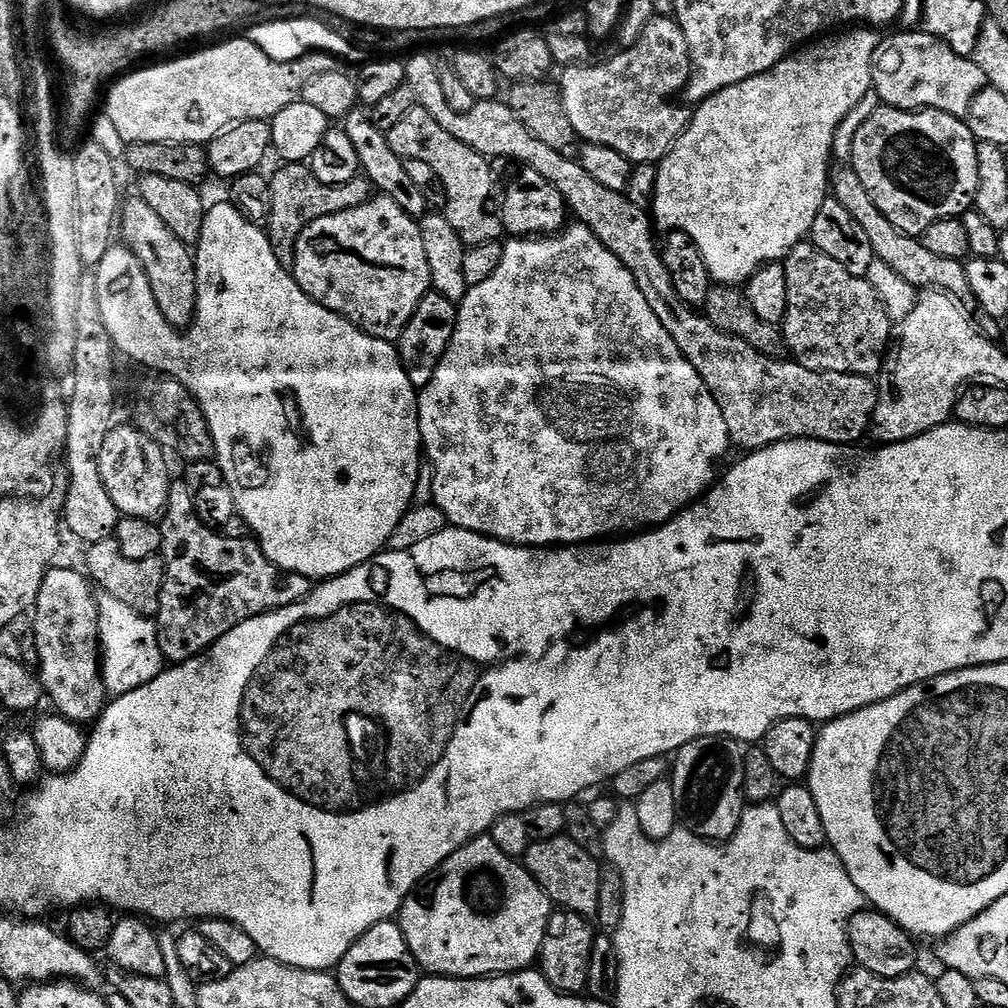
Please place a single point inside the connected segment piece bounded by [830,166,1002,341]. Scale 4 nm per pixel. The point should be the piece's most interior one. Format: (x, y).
(925, 270)

